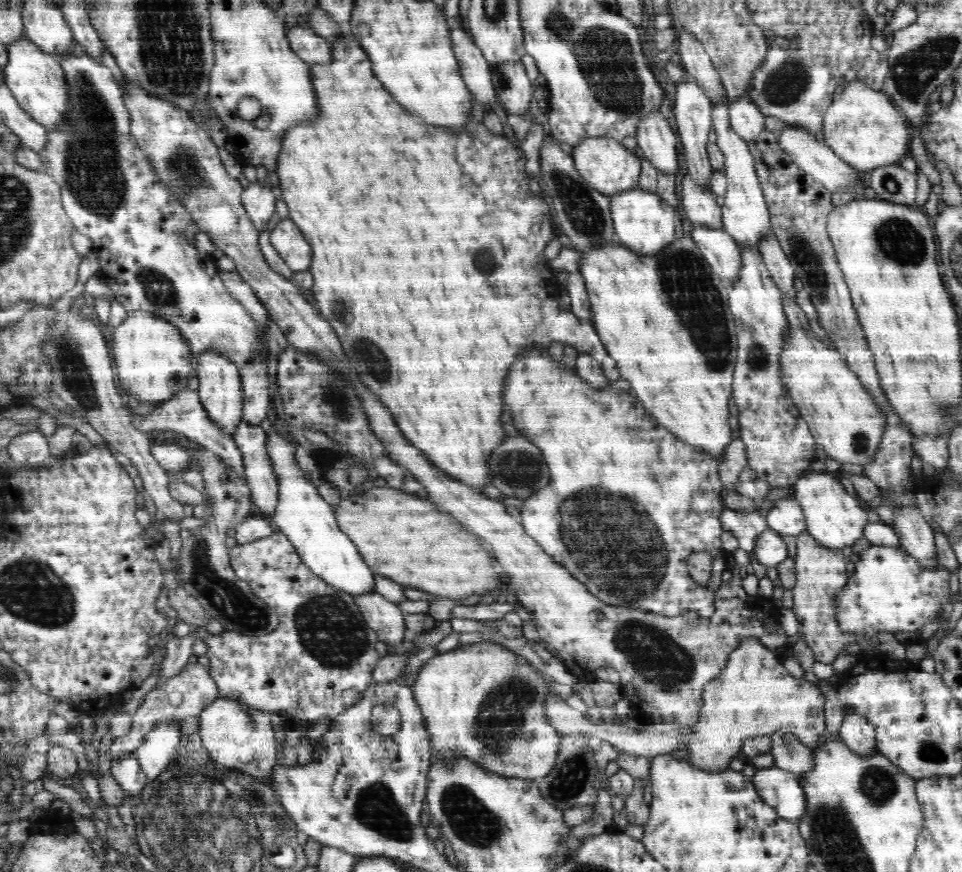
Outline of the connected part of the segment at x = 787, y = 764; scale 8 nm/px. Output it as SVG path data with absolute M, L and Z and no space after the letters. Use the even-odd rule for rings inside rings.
M774 733L770 754L774 757L774 766L795 775L807 773L814 766L813 749L791 733Z

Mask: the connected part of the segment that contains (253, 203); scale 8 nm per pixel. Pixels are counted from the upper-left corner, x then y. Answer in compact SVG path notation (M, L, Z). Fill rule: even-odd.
M259 182L250 184L242 192L242 204L258 233L264 232L274 216L276 198L269 185L260 185Z

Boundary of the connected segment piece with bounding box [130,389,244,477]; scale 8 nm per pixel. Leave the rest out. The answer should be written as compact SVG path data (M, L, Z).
M190 389L178 391L170 400L158 403L158 408L156 408L148 418L142 419L138 415L133 415L130 417L130 420L134 428L141 430L146 435L148 432L169 430L179 432L180 435L183 434L186 438L218 455L224 461L227 468L231 468L237 476L244 477L244 465L240 450L238 450L233 438L228 437L228 434L224 433L224 429L218 427L218 424L214 423L214 421L208 417L208 413L206 413L204 405L200 402L197 391Z

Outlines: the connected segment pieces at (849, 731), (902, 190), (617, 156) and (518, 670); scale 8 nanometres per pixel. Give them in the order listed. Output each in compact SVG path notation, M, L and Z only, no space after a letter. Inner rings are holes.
M854 711L845 712L840 736L854 753L869 755L876 751L877 738L874 726Z
M890 164L890 166L880 166L876 170L870 171L866 175L866 184L875 198L887 200L901 205L915 206L917 191L917 176L912 172L907 172L900 164Z
M605 137L588 138L580 142L578 146L573 147L571 157L576 166L576 171L580 173L583 181L587 181L598 192L611 197L639 186L642 156L635 151L628 150L621 142L615 142Z
M492 642L459 645L452 652L439 654L428 660L414 678L411 689L432 739L430 752L434 761L464 758L474 761L490 773L537 781L548 776L550 770L556 766L559 746L563 739L553 728L544 711L544 702L546 698L550 698L550 690L553 689L549 683L542 680L538 669L533 668L524 656L518 656L500 644Z

